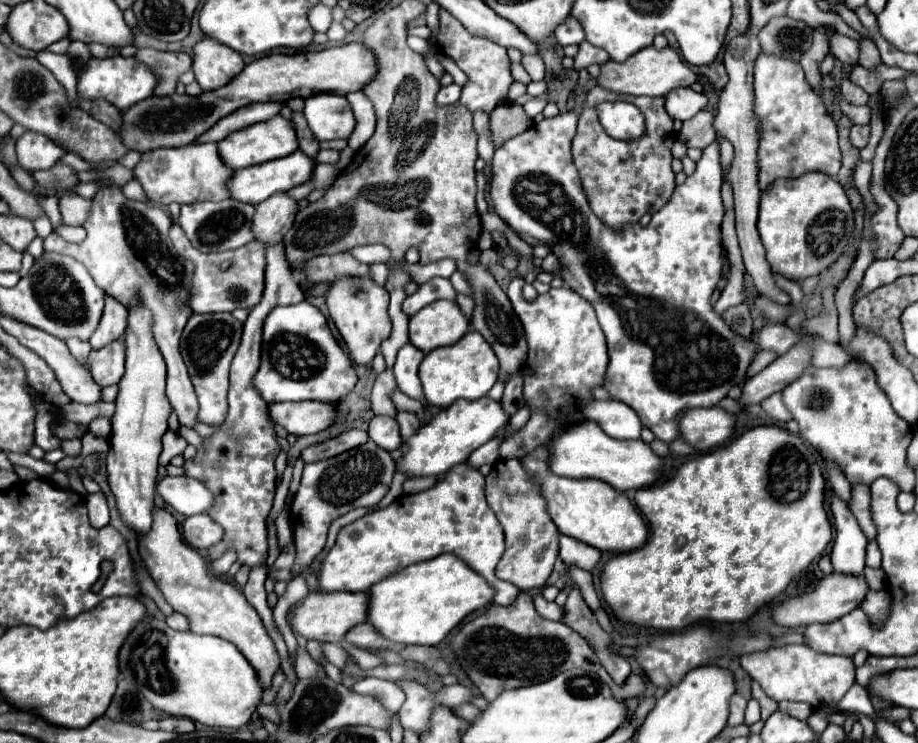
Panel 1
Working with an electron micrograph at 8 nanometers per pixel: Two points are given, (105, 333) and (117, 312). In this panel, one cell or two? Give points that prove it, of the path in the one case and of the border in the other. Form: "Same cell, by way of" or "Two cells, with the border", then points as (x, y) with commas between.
Same cell, by way of (105, 331), (113, 321)

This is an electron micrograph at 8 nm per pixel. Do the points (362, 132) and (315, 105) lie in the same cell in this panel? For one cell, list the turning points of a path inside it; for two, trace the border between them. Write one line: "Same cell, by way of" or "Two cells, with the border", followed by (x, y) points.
Two cells, with the border (346, 95), (346, 98), (348, 99), (349, 105), (352, 107), (356, 119), (356, 125), (353, 134), (347, 139)

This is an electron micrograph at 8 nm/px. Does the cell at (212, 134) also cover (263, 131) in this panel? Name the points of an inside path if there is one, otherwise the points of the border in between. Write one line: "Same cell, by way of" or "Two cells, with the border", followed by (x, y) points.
Two cells, with the border (217, 143), (224, 140), (232, 132), (237, 132), (258, 122), (268, 121), (280, 113)

